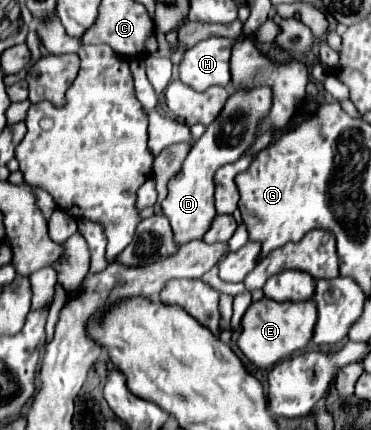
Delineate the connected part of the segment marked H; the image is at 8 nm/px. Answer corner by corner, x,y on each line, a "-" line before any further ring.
208,37
188,51
180,61
180,79
194,87
196,91
204,91
212,85
230,85
230,55
232,47
242,37

